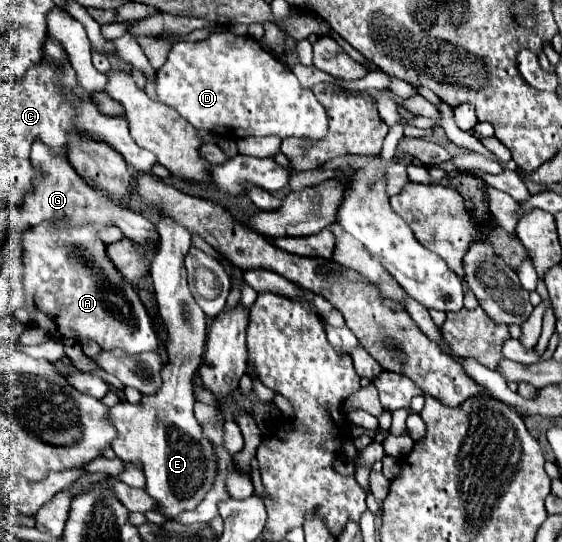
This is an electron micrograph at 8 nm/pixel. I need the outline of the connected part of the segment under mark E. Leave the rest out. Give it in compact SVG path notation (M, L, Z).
M164 213L156 221L156 231L160 235L160 249L152 261L150 277L154 281L158 313L168 333L165 342L168 363L161 371L164 383L156 395L144 395L138 405L122 401L108 411L118 431L118 437L112 441L116 457L122 461L140 461L146 475L146 491L158 501L158 511L176 517L186 509L194 509L210 491L216 481L216 451L212 451L212 443L204 439L202 427L192 411L192 379L204 355L206 315L196 305L186 281L184 257L190 249L190 231Z

